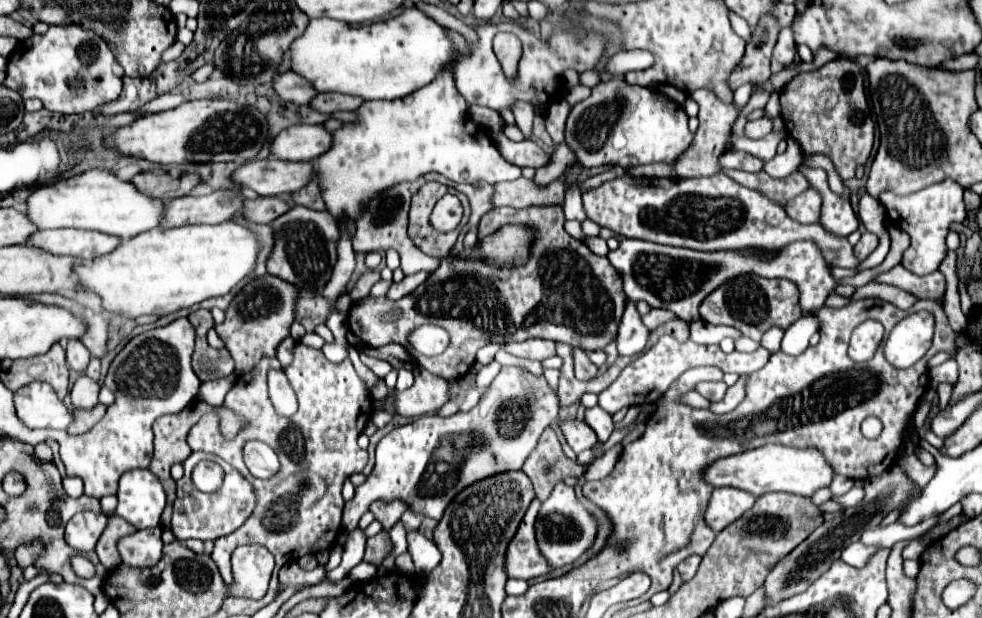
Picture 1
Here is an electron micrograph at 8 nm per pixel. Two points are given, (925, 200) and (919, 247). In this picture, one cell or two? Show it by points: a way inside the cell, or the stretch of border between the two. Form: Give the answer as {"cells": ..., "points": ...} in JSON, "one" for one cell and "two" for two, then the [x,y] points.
{"cells":"one","points":[[921,240]]}

